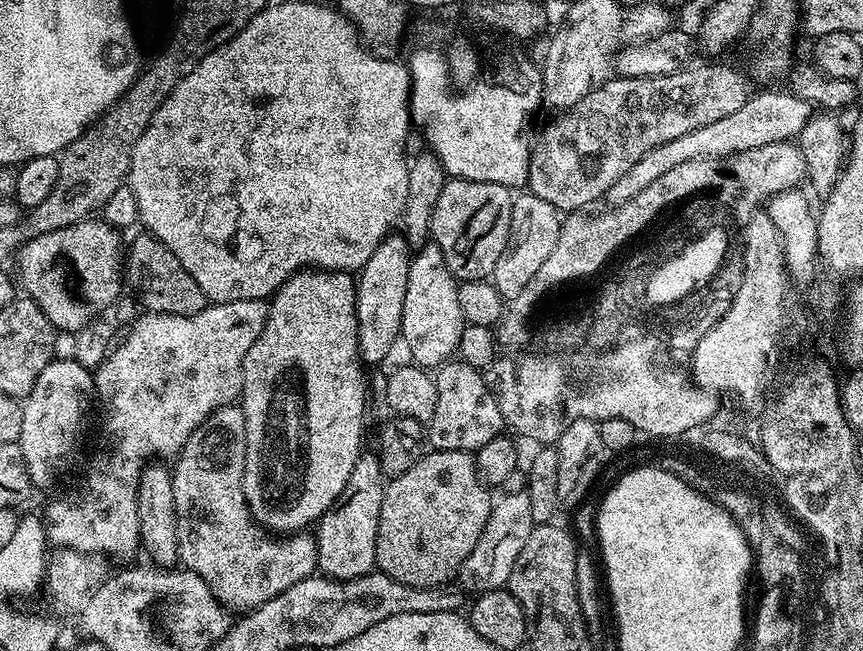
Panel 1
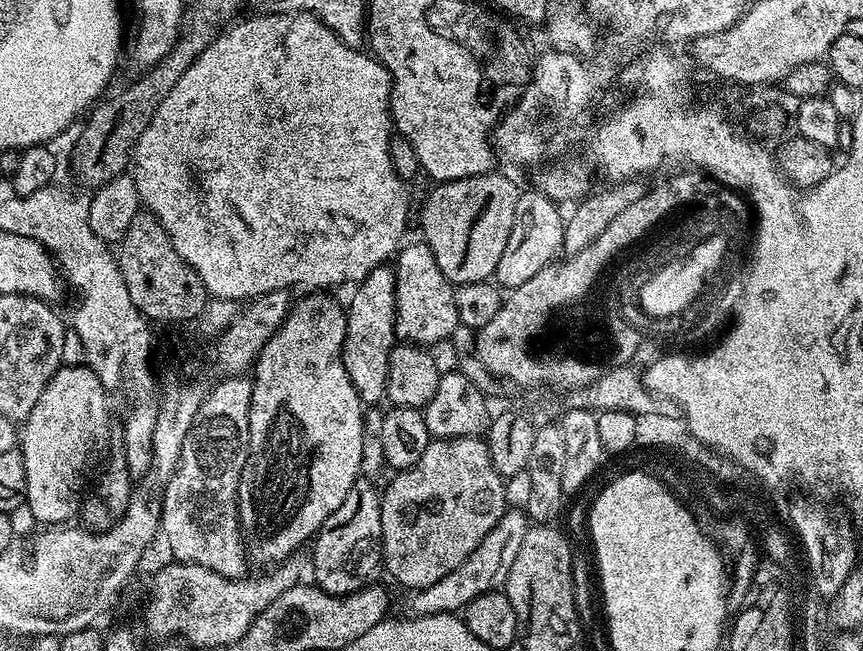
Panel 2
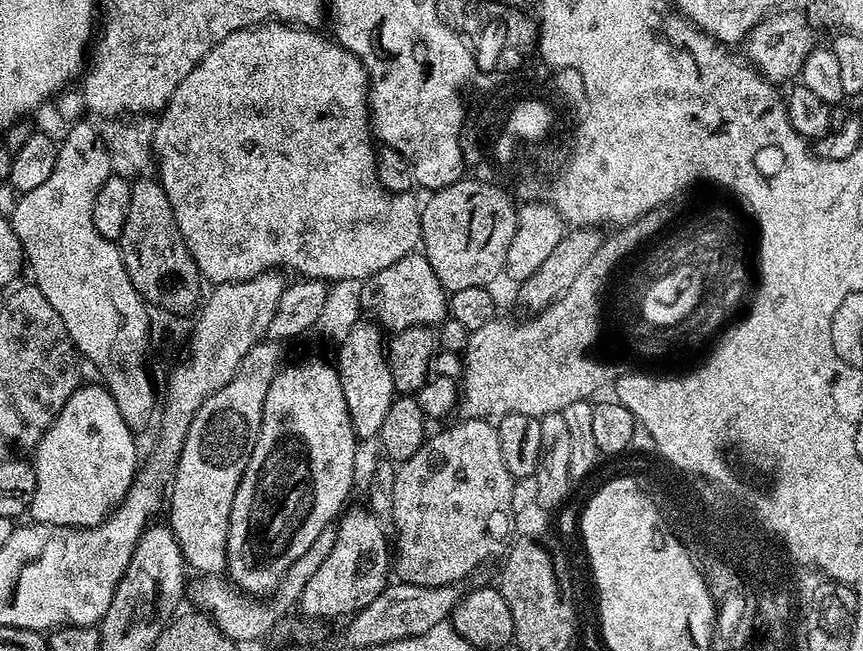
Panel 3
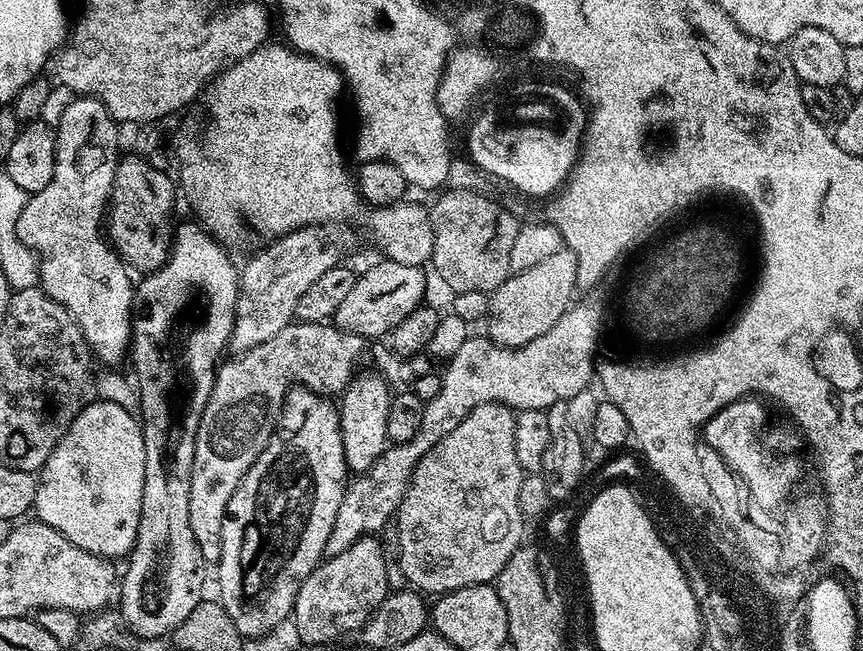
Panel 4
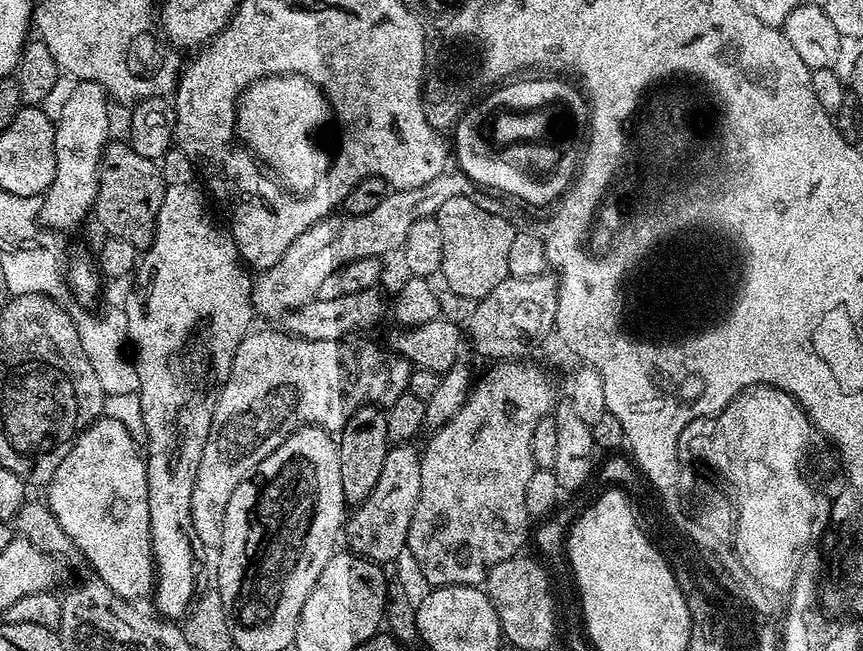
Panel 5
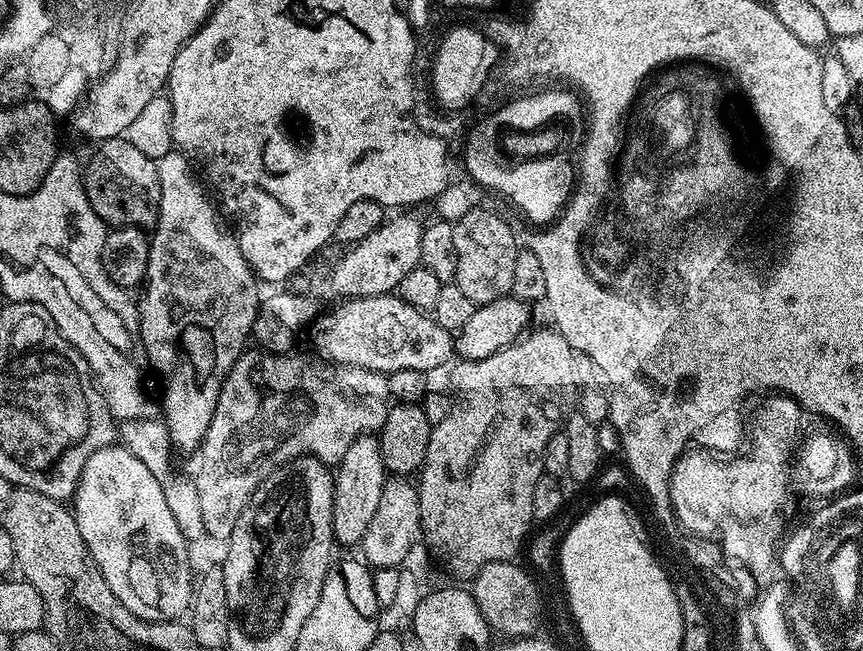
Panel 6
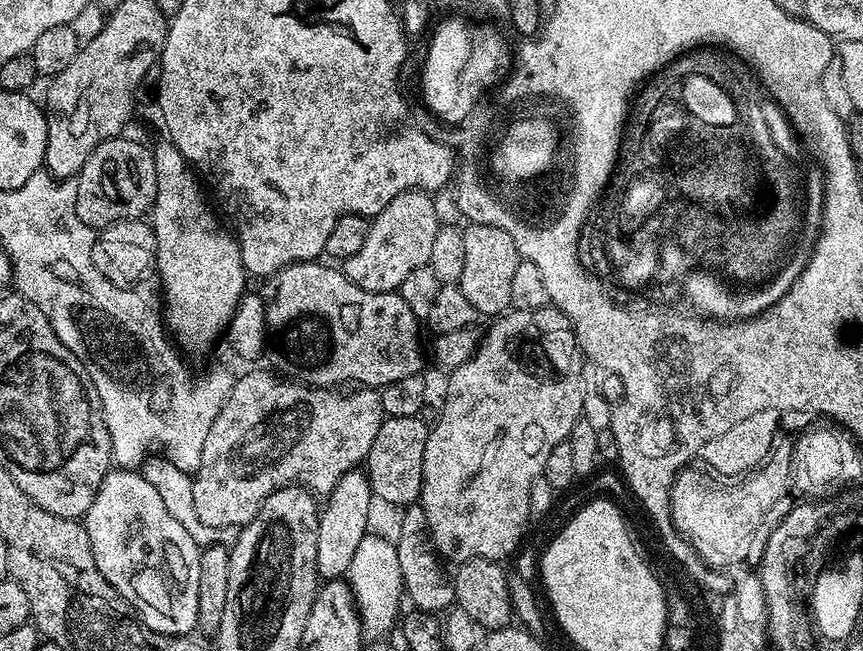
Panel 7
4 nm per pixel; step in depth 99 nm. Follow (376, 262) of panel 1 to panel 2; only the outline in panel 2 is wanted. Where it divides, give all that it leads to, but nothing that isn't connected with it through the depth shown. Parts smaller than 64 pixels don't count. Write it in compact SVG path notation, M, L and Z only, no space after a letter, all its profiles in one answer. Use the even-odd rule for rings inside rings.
M381 266L370 270L364 280L359 281L352 305L347 305L348 325L344 335L342 359L346 374L360 396L364 406L385 399L388 391L388 359L398 343L396 335L396 274L391 267Z

